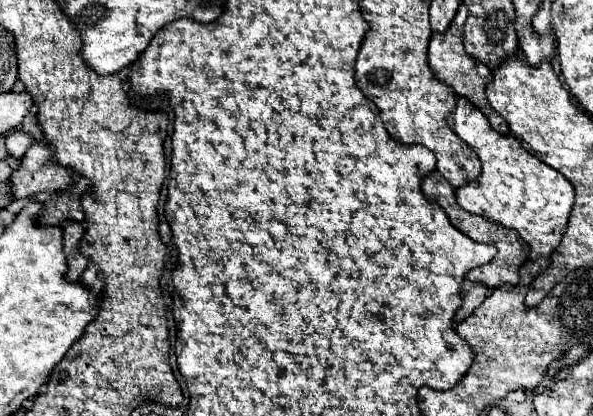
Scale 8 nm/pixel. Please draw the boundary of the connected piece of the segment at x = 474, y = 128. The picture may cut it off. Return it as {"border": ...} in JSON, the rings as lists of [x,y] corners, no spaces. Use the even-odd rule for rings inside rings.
{"border":[[[455,97],[455,111],[447,117],[449,127],[477,153],[481,159],[481,175],[455,191],[457,203],[475,215],[495,219],[507,229],[515,229],[531,247],[529,257],[549,257],[567,229],[573,209],[573,187],[553,167],[535,159],[513,135],[497,133],[487,117],[469,103],[467,97]]]}

